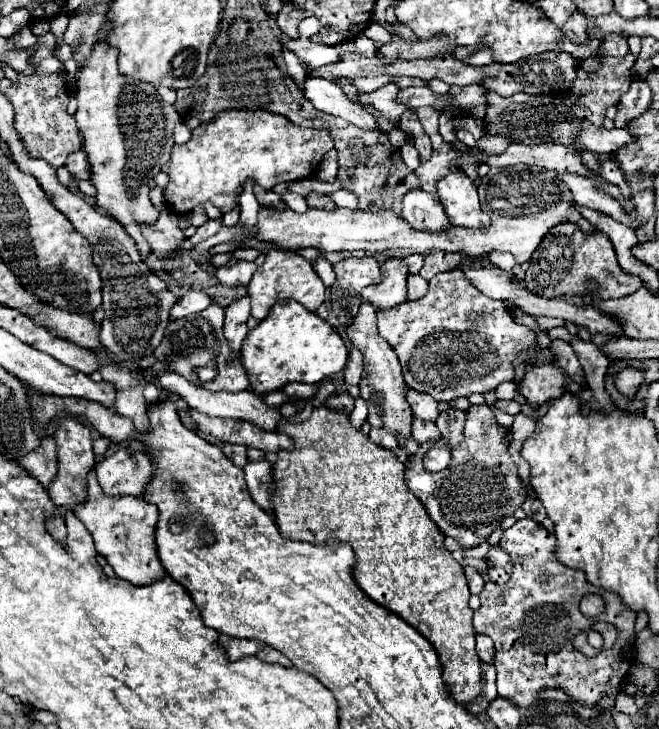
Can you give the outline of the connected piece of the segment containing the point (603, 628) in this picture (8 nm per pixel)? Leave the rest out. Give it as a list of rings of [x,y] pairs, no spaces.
[[[594,622],[592,628],[602,634],[602,638],[604,638],[604,650],[612,648],[612,644],[616,640],[616,628],[612,624],[606,624],[606,622]]]

